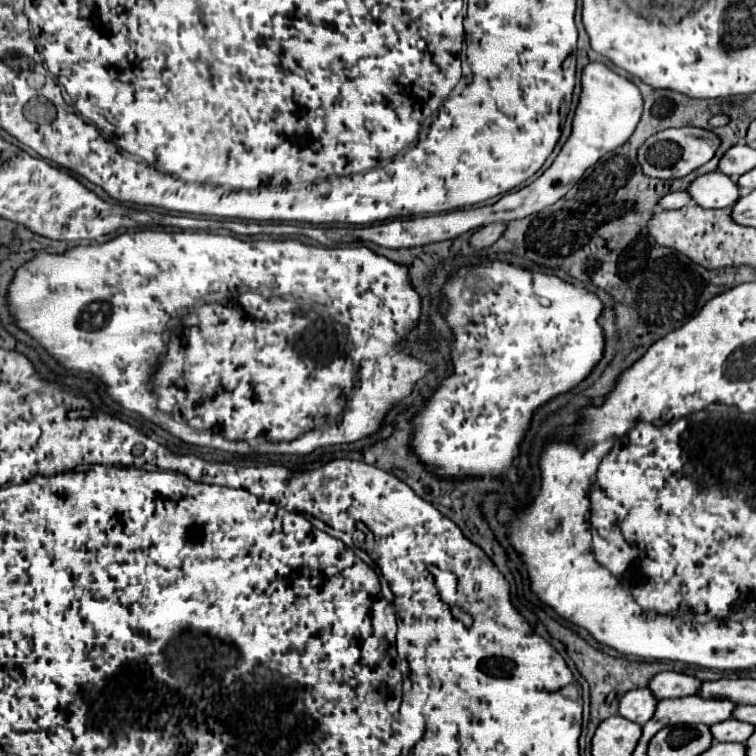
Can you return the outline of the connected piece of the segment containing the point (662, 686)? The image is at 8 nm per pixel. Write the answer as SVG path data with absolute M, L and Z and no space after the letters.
M663 671L657 673L657 677L649 679L649 691L657 701L661 699L675 699L675 697L687 697L697 691L697 685L701 685L699 679L681 675L675 671Z

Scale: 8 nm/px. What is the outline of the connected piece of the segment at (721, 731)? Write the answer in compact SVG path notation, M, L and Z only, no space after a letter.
M729 719L729 721L721 721L721 723L717 723L717 725L713 725L713 727L709 727L711 729L711 733L713 733L713 741L715 743L725 743L725 741L729 741L729 743L745 743L749 737L751 737L751 733L753 733L753 725L745 725L745 723L741 723L741 721L735 721L735 719Z

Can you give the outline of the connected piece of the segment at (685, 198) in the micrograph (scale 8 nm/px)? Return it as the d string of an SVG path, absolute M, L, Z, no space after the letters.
M673 191L673 193L667 193L663 195L659 201L657 201L657 207L659 209L681 209L683 205L691 203L689 201L689 193L685 191Z

